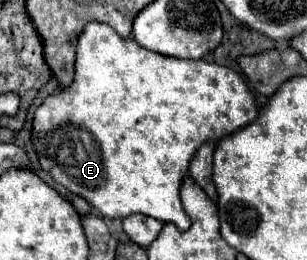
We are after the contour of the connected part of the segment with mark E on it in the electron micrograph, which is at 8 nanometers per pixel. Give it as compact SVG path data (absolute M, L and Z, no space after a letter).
M90 22L86 24L84 32L78 38L78 48L76 48L76 74L74 74L74 82L70 84L70 88L66 90L58 90L52 96L48 96L44 100L44 104L36 110L34 114L34 130L32 130L32 140L34 140L34 148L38 152L40 164L46 172L52 174L52 178L62 184L68 192L78 194L82 198L86 198L94 210L98 210L102 216L108 218L126 218L130 214L144 214L150 218L156 218L160 222L172 222L176 224L182 232L190 228L190 218L182 208L180 202L180 186L182 180L188 176L188 166L196 154L196 150L206 144L206 142L218 142L224 136L230 136L232 132L248 126L250 122L254 122L258 118L258 104L254 100L254 94L246 88L244 78L226 66L220 66L216 62L208 62L208 60L180 60L180 58L166 58L162 54L156 54L152 50L146 50L142 46L138 46L132 38L122 38L118 36L110 26L100 24L100 22Z

